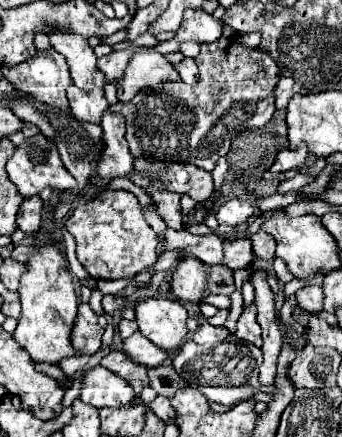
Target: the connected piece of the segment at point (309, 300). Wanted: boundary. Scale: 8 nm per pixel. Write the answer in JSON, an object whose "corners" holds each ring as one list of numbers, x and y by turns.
{"corners":[[312,284,312,286,304,286,296,292,296,300,298,304,304,308,304,310,310,310,310,312,316,312,316,310,322,310,322,288,318,284]]}

